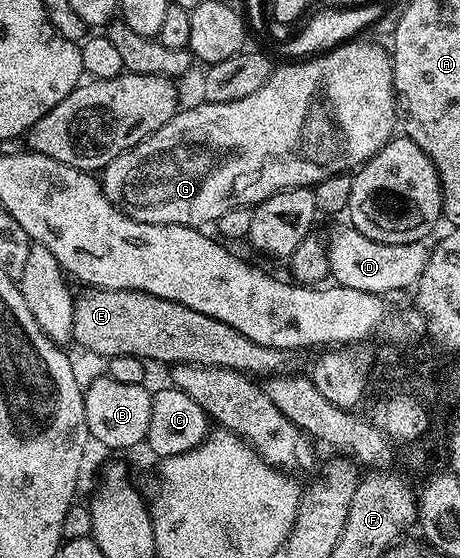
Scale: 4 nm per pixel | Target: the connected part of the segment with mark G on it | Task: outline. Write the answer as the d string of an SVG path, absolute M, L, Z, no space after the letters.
M357 38L352 42L338 44L336 48L330 48L327 52L314 55L312 58L301 58L296 62L289 62L293 64L285 64L274 67L273 73L267 78L267 82L263 82L263 86L259 86L259 90L255 90L255 94L247 94L247 98L239 98L235 102L223 102L222 104L210 104L208 102L191 109L181 108L176 116L171 118L171 122L167 122L167 126L163 126L159 130L155 130L155 134L151 134L143 142L139 142L131 150L120 152L119 155L110 162L107 167L100 173L99 179L101 181L101 188L105 192L106 198L115 205L123 214L127 214L131 218L135 218L138 222L151 222L152 224L188 224L190 226L206 226L212 225L223 214L227 214L229 210L237 207L256 206L264 202L267 198L271 198L277 192L286 192L288 188L312 188L314 184L323 182L332 176L340 176L342 174L352 173L354 170L365 164L376 152L384 146L389 140L393 139L395 135L395 121L398 119L399 113L397 111L397 98L393 95L393 58L388 51L385 52L377 44L364 44L364 39Z

